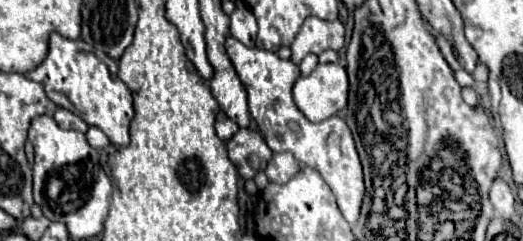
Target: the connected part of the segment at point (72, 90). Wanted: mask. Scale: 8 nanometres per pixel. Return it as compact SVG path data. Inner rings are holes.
M51 33L49 39L49 53L43 63L29 71L29 79L41 83L45 87L47 97L57 107L67 107L75 111L87 125L99 127L111 143L127 145L129 143L129 125L135 117L131 91L127 85L117 77L117 63L107 55L99 57L95 53L83 51L81 43L71 41L59 33Z

